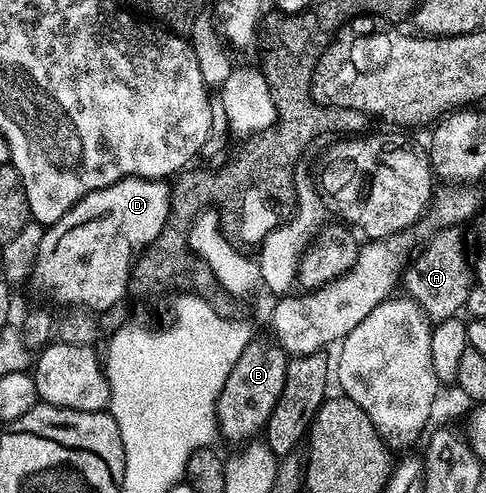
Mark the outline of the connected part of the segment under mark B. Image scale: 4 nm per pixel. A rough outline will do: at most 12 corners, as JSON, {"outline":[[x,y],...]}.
{"outline":[[246,346],[217,398],[223,439],[263,433],[286,386],[287,352]]}

